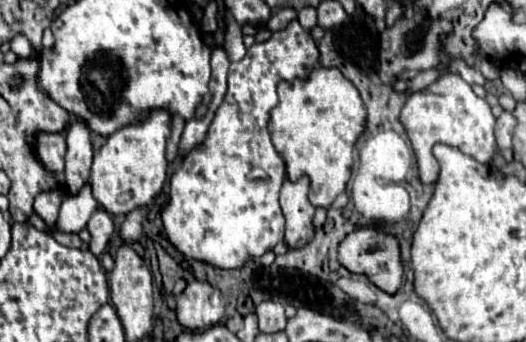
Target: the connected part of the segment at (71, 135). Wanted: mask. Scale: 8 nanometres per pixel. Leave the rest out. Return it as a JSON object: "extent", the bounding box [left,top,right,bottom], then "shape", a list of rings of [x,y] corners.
{"extent":[63,117,93,195],"shape":[[[75,117],[67,127],[67,157],[65,157],[65,177],[63,185],[73,195],[83,183],[89,181],[93,147],[91,147],[91,131],[87,123]]]}

